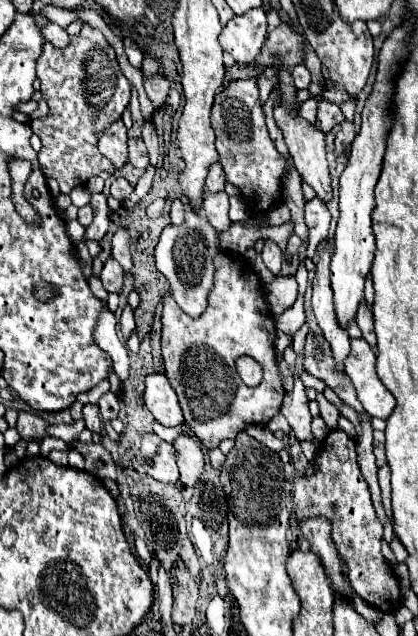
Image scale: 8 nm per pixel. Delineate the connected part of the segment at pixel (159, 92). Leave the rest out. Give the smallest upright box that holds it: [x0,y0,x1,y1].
[143,74,169,108]

